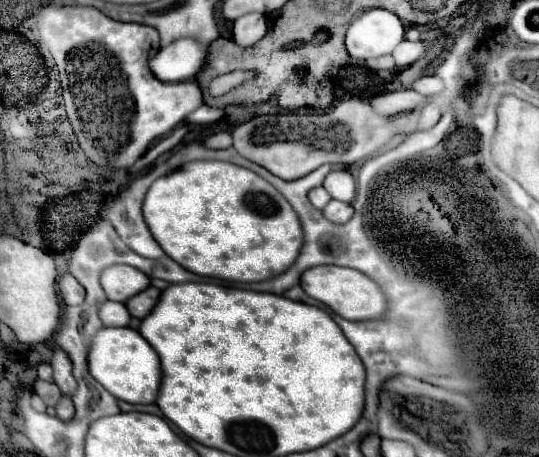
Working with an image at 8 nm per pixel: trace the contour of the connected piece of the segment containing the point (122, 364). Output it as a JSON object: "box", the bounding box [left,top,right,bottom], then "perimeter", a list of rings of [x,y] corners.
{"box":[88,328,160,404],"perimeter":[[[102,328],[94,334],[88,352],[88,370],[114,398],[130,402],[130,404],[152,404],[158,394],[160,384],[160,368],[158,354],[146,340],[142,340],[140,332],[132,328]]]}

